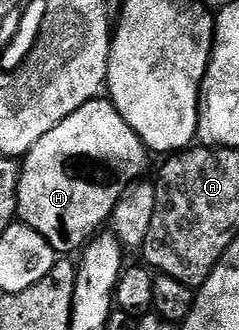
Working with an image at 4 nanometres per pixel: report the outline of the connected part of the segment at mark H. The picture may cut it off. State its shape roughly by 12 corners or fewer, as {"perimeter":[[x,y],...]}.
{"perimeter":[[112,99],[23,156],[20,222],[72,256],[151,155]]}

